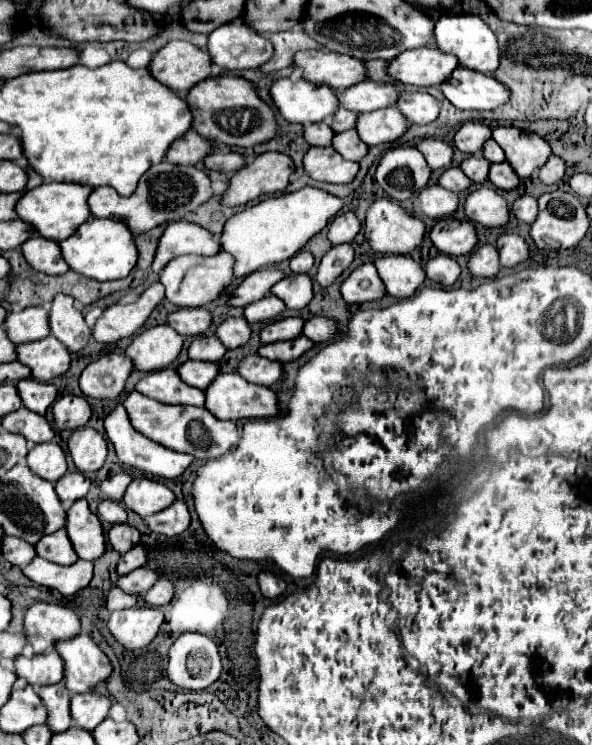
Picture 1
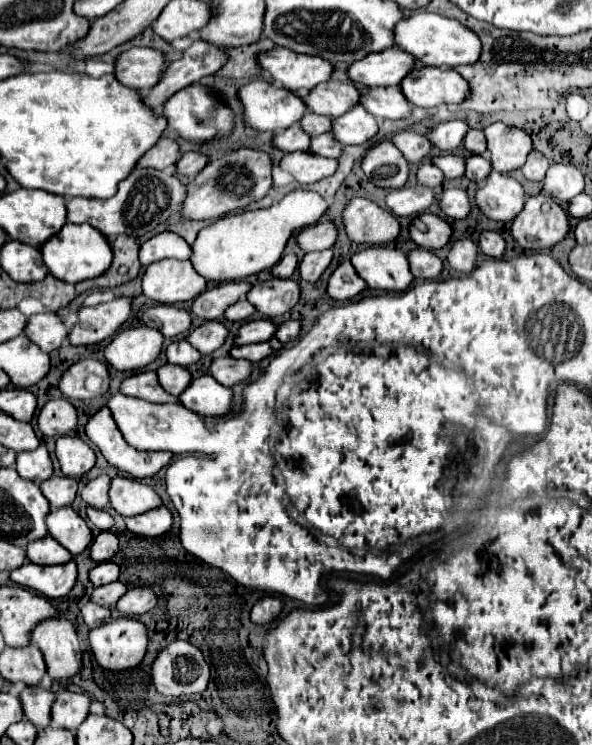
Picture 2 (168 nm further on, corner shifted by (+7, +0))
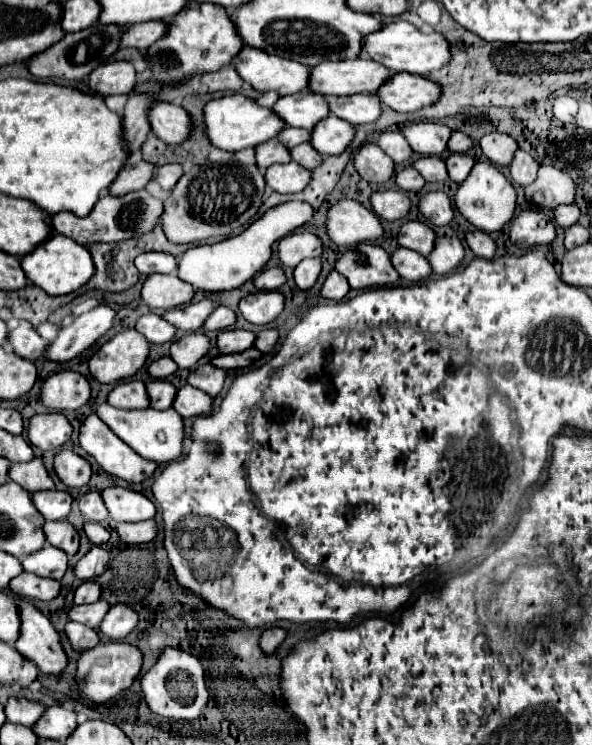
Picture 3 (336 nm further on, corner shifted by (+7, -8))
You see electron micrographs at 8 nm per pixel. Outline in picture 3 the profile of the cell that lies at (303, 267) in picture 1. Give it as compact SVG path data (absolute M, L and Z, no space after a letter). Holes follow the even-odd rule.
M275 267L275 269L265 269L263 273L259 273L255 279L253 279L255 287L261 289L261 291L275 291L279 289L283 283L285 283L285 271L281 267Z

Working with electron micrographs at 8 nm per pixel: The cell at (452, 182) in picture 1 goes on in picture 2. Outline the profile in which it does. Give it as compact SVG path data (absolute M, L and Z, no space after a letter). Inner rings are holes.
M423 161L421 167L417 169L417 181L421 185L427 185L427 187L437 187L443 183L443 175L441 171L437 171L437 167L433 167L429 161Z

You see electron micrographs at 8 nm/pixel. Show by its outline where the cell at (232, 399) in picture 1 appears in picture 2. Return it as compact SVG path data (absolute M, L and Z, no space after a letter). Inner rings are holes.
M201 375L179 395L179 403L203 417L223 417L231 409L231 389L221 387L211 375Z

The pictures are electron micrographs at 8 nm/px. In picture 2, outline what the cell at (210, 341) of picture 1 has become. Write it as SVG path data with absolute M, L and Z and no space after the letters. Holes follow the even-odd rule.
M185 339L183 341L173 341L167 347L167 361L171 365L187 367L191 363L197 363L199 359L201 359L201 353L199 351L193 351L193 347L189 347L189 343Z

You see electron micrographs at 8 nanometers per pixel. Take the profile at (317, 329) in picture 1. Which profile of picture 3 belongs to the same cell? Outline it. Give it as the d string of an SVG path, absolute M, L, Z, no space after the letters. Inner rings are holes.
M265 329L257 335L257 341L255 341L255 347L263 353L273 353L275 345L279 343L279 331L277 329Z

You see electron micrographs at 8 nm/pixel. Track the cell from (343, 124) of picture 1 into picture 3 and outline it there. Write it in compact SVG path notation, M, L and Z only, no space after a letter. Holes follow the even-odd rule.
M285 127L281 133L279 133L279 139L285 147L297 147L301 143L307 143L309 141L309 131L301 131L301 129L293 129L293 127Z

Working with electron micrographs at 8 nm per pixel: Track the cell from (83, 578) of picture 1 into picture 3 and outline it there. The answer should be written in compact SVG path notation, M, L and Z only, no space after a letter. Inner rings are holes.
M23 571L9 583L11 591L21 597L29 599L39 599L39 601L53 601L61 593L61 583L55 579L45 579L45 577L33 577L31 573Z

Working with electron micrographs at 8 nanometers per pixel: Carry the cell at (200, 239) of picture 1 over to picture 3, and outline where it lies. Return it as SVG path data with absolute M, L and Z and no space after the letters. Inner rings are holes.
M141 253L135 259L135 265L139 273L151 275L151 273L175 273L177 271L177 259L171 253Z

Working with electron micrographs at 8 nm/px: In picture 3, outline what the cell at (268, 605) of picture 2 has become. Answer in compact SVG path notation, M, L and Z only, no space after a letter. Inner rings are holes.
M271 627L271 629L265 629L261 633L261 639L259 639L259 647L265 651L265 653L273 653L281 641L285 639L285 631L281 627Z

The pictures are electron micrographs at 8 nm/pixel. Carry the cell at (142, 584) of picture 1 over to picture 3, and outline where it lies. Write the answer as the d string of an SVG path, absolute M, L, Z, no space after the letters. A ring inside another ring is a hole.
M101 599L101 601L97 601L97 603L87 603L87 605L75 605L75 607L69 611L69 617L71 617L73 621L79 621L79 623L83 623L83 625L89 625L89 627L97 629L99 623L101 623L101 619L103 619L103 617L107 615L107 611L109 611L109 605L111 605L111 603L107 603L105 599Z

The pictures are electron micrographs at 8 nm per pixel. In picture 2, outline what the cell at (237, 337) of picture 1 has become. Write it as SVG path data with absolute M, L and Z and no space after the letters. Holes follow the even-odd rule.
M205 321L197 329L193 329L187 335L187 341L201 353L201 355L211 355L215 349L223 345L227 337L227 329L219 321Z

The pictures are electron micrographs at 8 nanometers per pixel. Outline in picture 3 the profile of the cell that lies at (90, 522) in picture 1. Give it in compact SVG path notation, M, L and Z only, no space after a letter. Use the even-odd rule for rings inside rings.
M67 519L47 521L43 531L45 531L47 541L53 547L63 549L69 557L73 557L79 551L79 533L77 533L77 529Z

